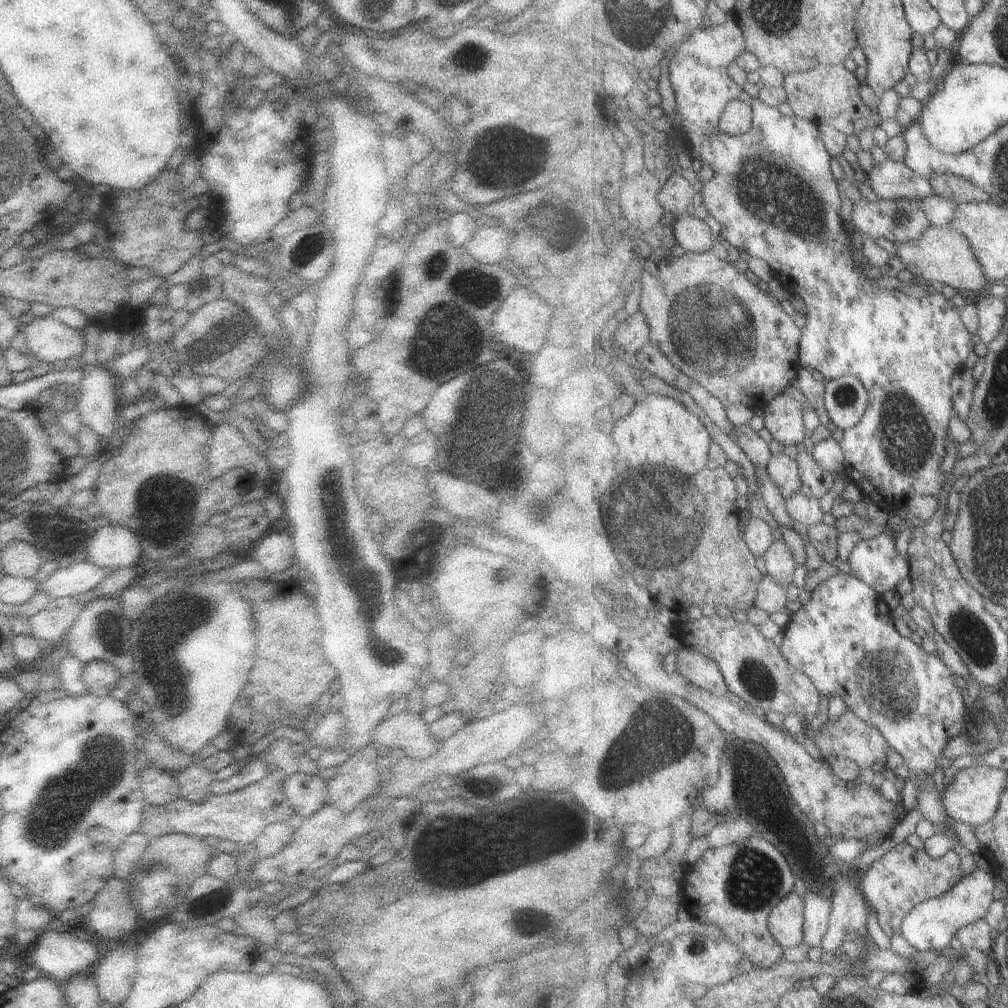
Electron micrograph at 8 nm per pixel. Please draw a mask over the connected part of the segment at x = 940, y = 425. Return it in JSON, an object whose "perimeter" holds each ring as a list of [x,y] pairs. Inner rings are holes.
{"perimeter":[[[729,18],[722,26],[702,28],[704,32],[697,30],[694,36],[674,44],[656,71],[657,89],[672,90],[672,94],[668,94],[668,98],[672,96],[672,102],[676,102],[678,94],[682,122],[677,131],[683,143],[687,143],[693,157],[716,170],[714,178],[701,190],[704,204],[721,224],[722,237],[741,251],[744,249],[751,256],[764,259],[776,278],[793,294],[804,298],[808,313],[801,341],[803,367],[818,370],[830,381],[852,374],[871,392],[871,408],[863,421],[845,430],[841,440],[847,455],[847,476],[860,486],[867,499],[870,494],[874,495],[870,499],[876,502],[888,500],[888,496],[896,497],[900,508],[916,494],[942,496],[949,478],[942,470],[942,462],[949,446],[950,422],[957,413],[952,398],[952,380],[974,353],[974,334],[964,322],[964,313],[958,312],[952,300],[942,292],[930,291],[925,297],[916,298],[905,290],[887,289],[875,283],[882,272],[868,271],[867,263],[856,258],[860,249],[852,242],[853,230],[840,215],[842,198],[838,180],[832,174],[834,156],[828,150],[819,124],[796,115],[782,114],[779,107],[752,98],[730,78],[728,66],[748,51],[748,42],[738,24],[737,19]],[[734,98],[750,102],[756,112],[754,128],[750,132],[731,135],[719,129],[724,110]]]}

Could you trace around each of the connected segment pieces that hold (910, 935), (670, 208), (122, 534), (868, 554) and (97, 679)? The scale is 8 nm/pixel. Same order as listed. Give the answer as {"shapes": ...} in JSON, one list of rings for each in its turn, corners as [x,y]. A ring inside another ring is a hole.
{"shapes":[[[[978,869],[974,874],[964,877],[964,880],[944,894],[917,906],[910,916],[904,920],[902,924],[902,936],[910,945],[923,952],[925,950],[936,950],[940,952],[944,948],[948,948],[952,944],[952,940],[956,934],[970,924],[976,924],[980,920],[984,920],[990,910],[990,906],[994,904],[994,890],[996,890],[996,880],[993,872]]],[[[674,173],[664,185],[659,194],[660,202],[663,203],[667,212],[679,212],[684,214],[696,198],[696,186],[682,173]]],[[[107,525],[94,534],[86,561],[100,568],[132,567],[142,561],[142,544],[128,526]]],[[[897,530],[862,540],[848,560],[854,574],[875,587],[881,595],[896,590],[902,580],[911,576],[911,560],[898,552]]],[[[94,660],[84,668],[83,679],[87,686],[87,692],[104,698],[118,686],[122,678],[120,670],[114,664],[106,660]]]]}

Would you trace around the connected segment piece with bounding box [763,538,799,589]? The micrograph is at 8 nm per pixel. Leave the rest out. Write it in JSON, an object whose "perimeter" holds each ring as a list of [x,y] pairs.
{"perimeter":[[[784,538],[774,542],[774,546],[766,552],[765,558],[766,569],[778,584],[784,588],[794,584],[794,574],[798,570],[798,563],[794,558],[792,550]]]}

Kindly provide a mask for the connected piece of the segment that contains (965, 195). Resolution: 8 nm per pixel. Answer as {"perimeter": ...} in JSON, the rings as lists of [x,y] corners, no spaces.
{"perimeter":[[[938,174],[931,180],[934,194],[946,196],[948,200],[963,203],[965,200],[974,202],[991,202],[992,196],[983,188],[978,188],[972,181],[958,174]]]}

